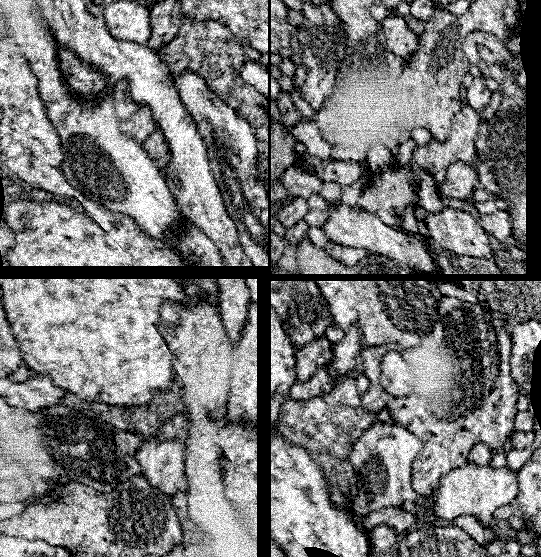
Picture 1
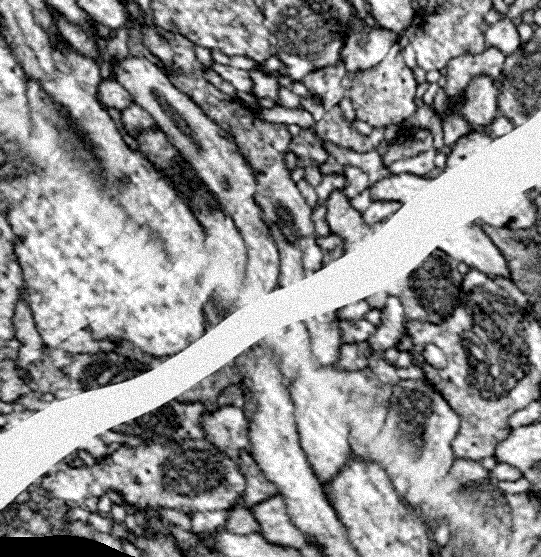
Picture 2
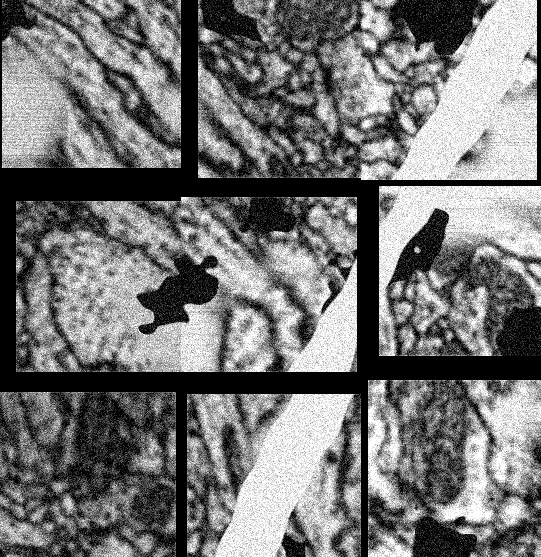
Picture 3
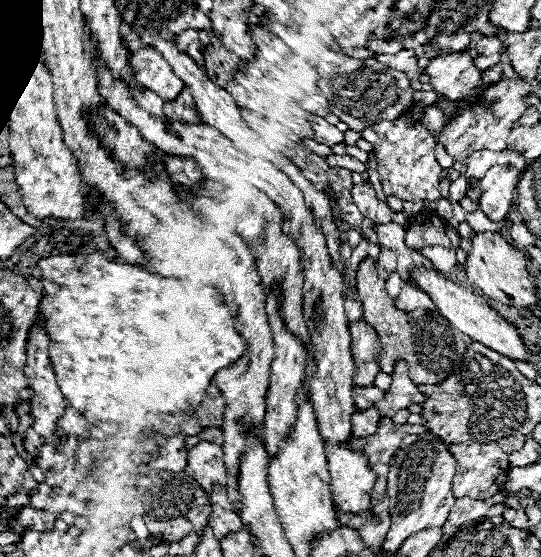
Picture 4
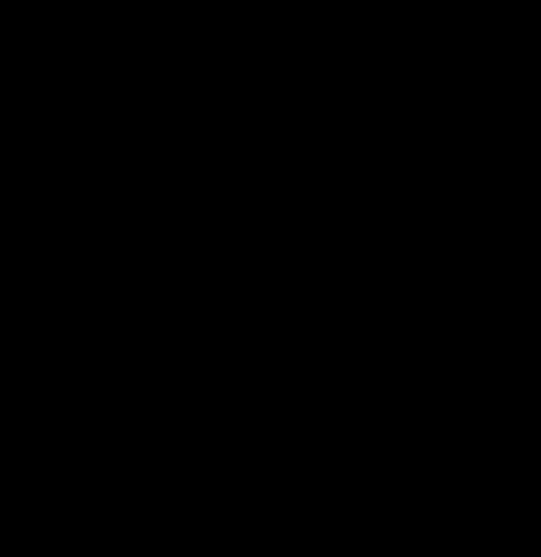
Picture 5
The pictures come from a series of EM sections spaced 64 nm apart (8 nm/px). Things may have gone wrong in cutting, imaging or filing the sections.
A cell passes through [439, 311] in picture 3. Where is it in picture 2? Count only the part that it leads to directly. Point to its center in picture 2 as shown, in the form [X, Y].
[394, 320]

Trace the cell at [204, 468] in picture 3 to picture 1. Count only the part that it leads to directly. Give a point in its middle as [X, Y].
[163, 465]

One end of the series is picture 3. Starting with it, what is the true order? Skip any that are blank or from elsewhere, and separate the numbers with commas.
3, 4, 2, 1

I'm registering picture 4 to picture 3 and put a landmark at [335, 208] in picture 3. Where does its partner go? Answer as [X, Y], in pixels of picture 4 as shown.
[384, 271]

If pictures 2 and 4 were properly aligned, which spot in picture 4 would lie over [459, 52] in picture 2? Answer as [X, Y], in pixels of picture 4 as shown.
[483, 146]

